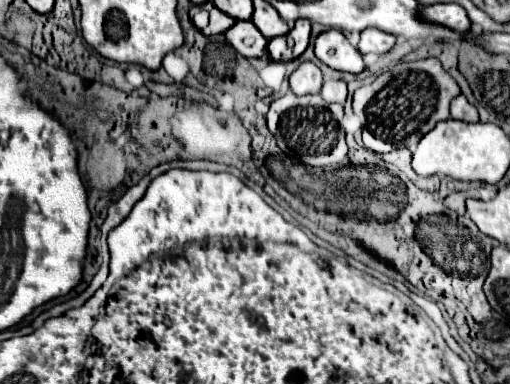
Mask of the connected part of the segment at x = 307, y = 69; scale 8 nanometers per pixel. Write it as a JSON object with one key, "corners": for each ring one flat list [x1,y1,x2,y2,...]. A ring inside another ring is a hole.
{"corners":[[312,61,302,63,302,65,290,75,290,89,292,89,296,95,318,93,320,87,322,87,322,71,320,71]]}

